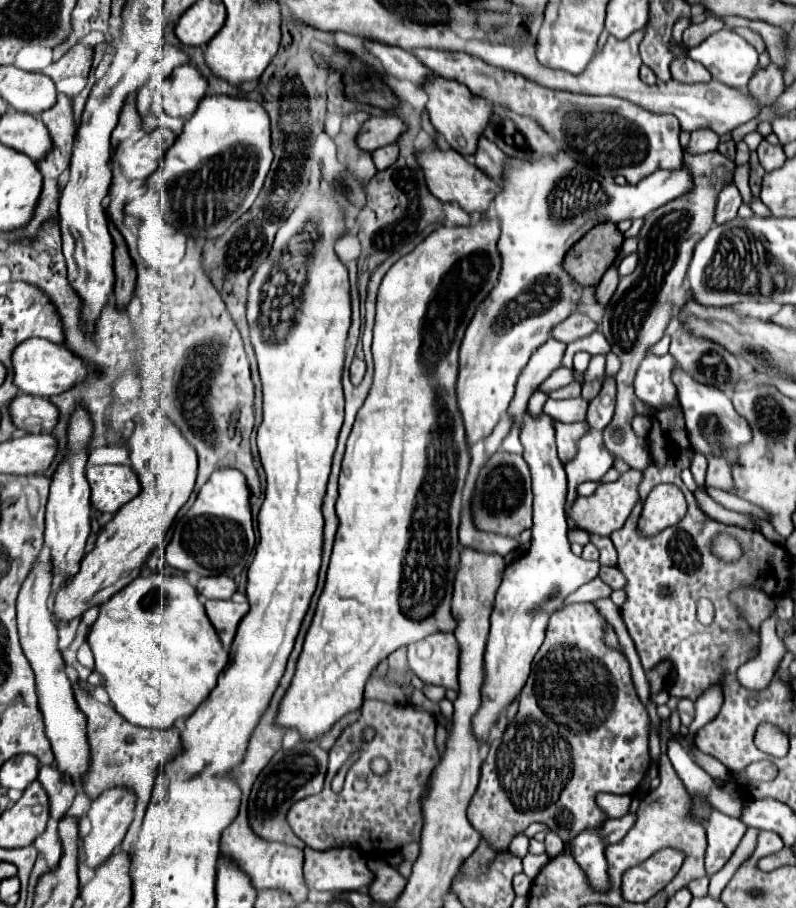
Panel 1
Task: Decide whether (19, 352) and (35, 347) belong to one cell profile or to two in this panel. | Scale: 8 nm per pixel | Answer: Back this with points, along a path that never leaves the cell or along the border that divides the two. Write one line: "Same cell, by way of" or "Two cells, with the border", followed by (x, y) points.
Same cell, by way of (27, 348)

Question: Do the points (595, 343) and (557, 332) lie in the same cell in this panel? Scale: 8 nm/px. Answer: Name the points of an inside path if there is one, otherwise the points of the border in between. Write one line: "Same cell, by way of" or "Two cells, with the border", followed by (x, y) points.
Two cells, with the border (567, 345), (569, 343), (576, 341), (577, 339), (589, 336), (592, 332), (595, 332), (599, 328)

